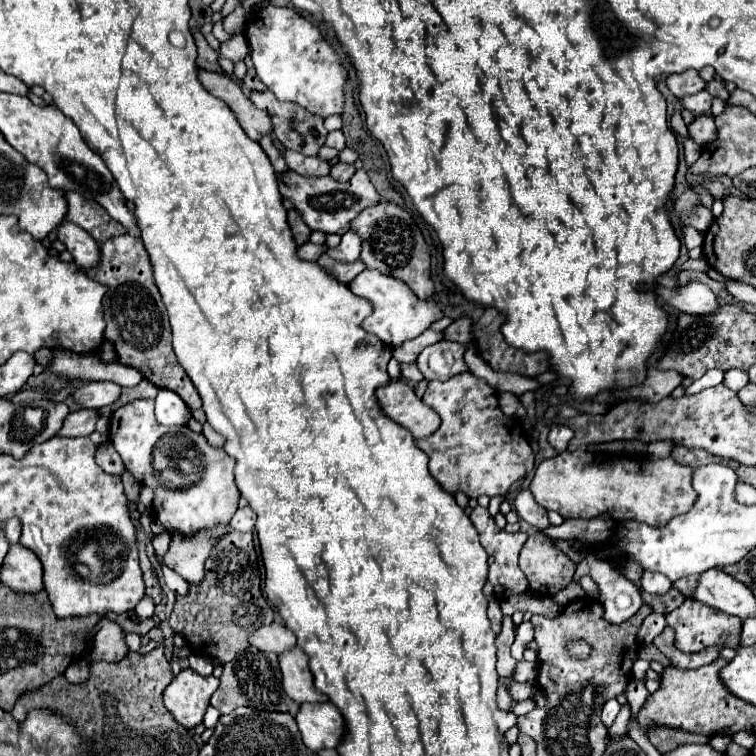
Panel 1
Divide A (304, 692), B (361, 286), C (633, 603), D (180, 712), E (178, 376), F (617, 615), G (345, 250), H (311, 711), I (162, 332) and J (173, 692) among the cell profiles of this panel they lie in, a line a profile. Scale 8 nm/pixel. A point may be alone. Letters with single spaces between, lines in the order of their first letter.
A
B
C F
D J
E I
G
H

